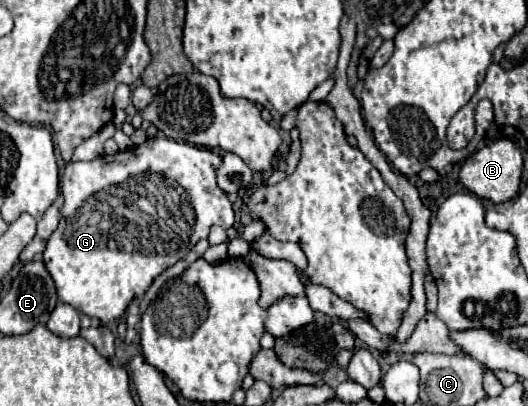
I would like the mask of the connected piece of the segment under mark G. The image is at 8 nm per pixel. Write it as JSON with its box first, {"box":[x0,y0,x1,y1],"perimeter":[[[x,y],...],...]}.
{"box":[44,131,234,323],"perimeter":[[[161,131],[154,137],[150,137],[146,143],[138,145],[136,149],[130,151],[120,151],[116,155],[102,155],[94,161],[86,161],[86,163],[68,163],[64,169],[64,177],[62,177],[62,195],[64,195],[64,207],[62,207],[62,217],[60,217],[60,225],[58,229],[50,235],[48,243],[46,243],[46,251],[44,251],[44,263],[56,283],[56,291],[58,291],[58,299],[62,303],[68,303],[72,307],[76,307],[80,313],[88,315],[88,317],[96,317],[102,323],[106,321],[118,321],[126,307],[130,305],[130,301],[134,297],[140,297],[146,293],[146,289],[150,287],[150,283],[162,273],[166,271],[170,265],[178,263],[180,259],[184,259],[190,249],[200,241],[208,237],[208,231],[212,225],[220,225],[224,229],[230,229],[234,225],[234,211],[232,205],[228,201],[228,195],[218,187],[216,183],[216,171],[222,163],[222,157],[206,147],[196,147],[196,145],[188,145],[188,143],[178,143],[168,139]]]}

